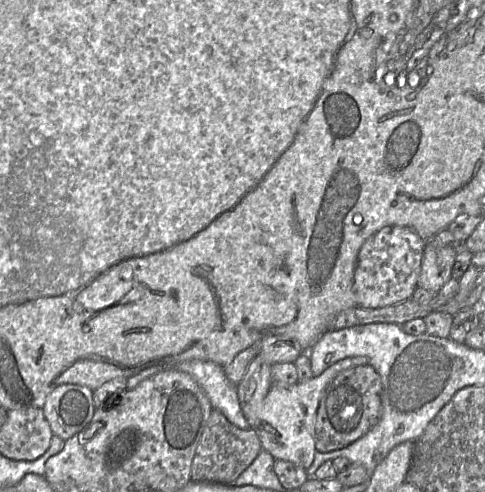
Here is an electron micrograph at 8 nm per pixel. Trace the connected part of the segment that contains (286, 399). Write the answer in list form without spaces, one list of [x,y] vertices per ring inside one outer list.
[[[348,357],[335,362],[320,375],[313,376],[306,381],[298,381],[288,387],[273,384],[263,401],[259,424],[255,428],[262,449],[270,453],[276,460],[289,461],[307,470],[316,453],[314,427],[323,391],[340,372],[366,364],[369,364],[367,357]]]

